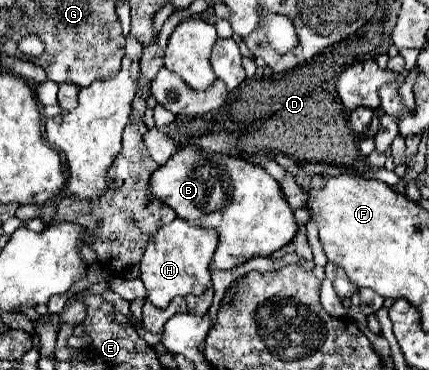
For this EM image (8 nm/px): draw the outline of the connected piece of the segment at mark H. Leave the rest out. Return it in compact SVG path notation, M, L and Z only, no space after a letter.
M176 217L172 223L160 227L160 231L148 243L140 261L140 279L148 291L148 301L160 309L182 295L202 295L212 287L208 265L218 245L218 233L214 229L194 227L188 221Z

